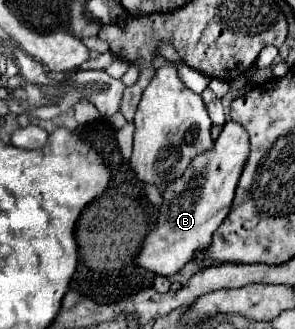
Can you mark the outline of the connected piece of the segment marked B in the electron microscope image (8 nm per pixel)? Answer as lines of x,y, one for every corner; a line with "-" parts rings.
227,122
213,148
201,152
199,158
195,156
183,176
159,190
163,196
163,206
159,208
157,226
145,236
135,258
137,266
159,276
173,276
199,252
211,246
215,230
223,224
231,210
237,180
247,160
247,150
247,132
237,122

